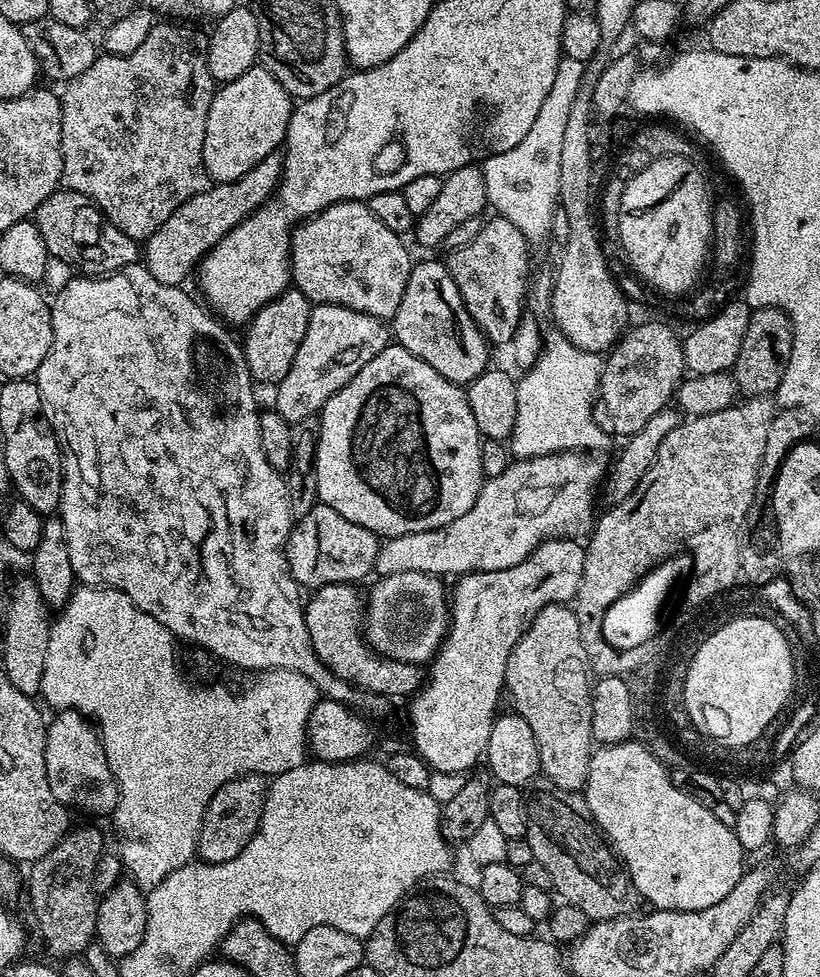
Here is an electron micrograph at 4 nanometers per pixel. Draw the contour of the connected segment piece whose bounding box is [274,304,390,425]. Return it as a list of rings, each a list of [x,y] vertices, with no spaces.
[[[337,304],[315,305],[310,314],[310,326],[306,326],[306,335],[302,337],[302,346],[298,346],[298,354],[294,354],[294,366],[290,366],[286,378],[275,385],[274,411],[282,414],[290,425],[317,415],[324,403],[338,394],[338,390],[342,390],[342,386],[389,343],[389,325],[376,316]]]

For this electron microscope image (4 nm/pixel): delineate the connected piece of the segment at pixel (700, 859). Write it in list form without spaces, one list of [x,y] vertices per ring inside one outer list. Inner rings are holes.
[[[625,742],[597,747],[590,758],[590,770],[582,789],[582,799],[588,806],[588,813],[595,820],[597,826],[600,827],[600,831],[604,833],[617,857],[622,861],[623,867],[632,880],[633,886],[638,889],[641,897],[647,903],[648,900],[652,903],[649,905],[653,909],[659,910],[665,908],[671,912],[681,912],[682,910],[694,910],[697,912],[698,910],[706,910],[706,906],[714,906],[714,902],[722,902],[722,898],[726,898],[726,894],[730,894],[730,890],[734,890],[734,886],[740,881],[741,876],[746,871],[746,863],[744,864],[746,849],[738,842],[735,831],[729,825],[718,822],[718,818],[714,818],[714,814],[710,814],[710,810],[706,810],[706,806],[698,806],[698,802],[694,802],[694,798],[690,798],[690,794],[684,794],[682,790],[678,790],[678,786],[674,786],[669,769],[665,768],[640,743]]]

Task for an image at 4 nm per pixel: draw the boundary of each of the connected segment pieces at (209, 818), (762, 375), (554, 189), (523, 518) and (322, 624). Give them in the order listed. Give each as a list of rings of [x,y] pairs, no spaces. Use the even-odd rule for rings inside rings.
[[[255,773],[236,776],[215,792],[207,804],[199,830],[196,854],[203,863],[221,864],[236,858],[242,852],[256,833],[258,822],[261,821],[266,792],[265,779]]]
[[[757,308],[752,313],[750,323],[746,325],[746,334],[742,337],[742,350],[738,350],[736,365],[730,369],[730,375],[736,382],[737,393],[744,398],[768,398],[778,390],[782,374],[786,374],[786,362],[790,362],[792,349],[792,323],[781,308]]]
[[[561,55],[558,70],[554,70],[554,82],[550,94],[538,109],[538,118],[534,126],[526,133],[526,138],[505,152],[489,156],[483,161],[486,178],[486,194],[491,207],[501,216],[505,216],[533,245],[546,241],[552,234],[552,215],[558,210],[559,201],[559,146],[562,145],[562,134],[565,133],[566,120],[579,90],[580,78],[585,65],[581,61]]]
[[[551,452],[545,456],[513,459],[508,468],[498,474],[498,478],[485,479],[474,506],[470,506],[462,518],[454,518],[454,522],[434,530],[387,537],[378,550],[375,575],[381,577],[403,572],[425,572],[441,578],[459,578],[467,576],[469,572],[494,574],[498,570],[518,566],[518,562],[527,558],[543,540],[587,537],[594,527],[596,491],[598,494],[605,482],[606,462],[604,466],[604,460],[600,456],[603,455]]]
[[[327,584],[315,589],[312,596],[307,597],[304,604],[304,617],[306,618],[306,630],[310,630],[310,642],[318,654],[318,658],[338,678],[355,684],[357,688],[365,692],[374,692],[377,696],[391,698],[391,696],[405,696],[411,698],[424,687],[426,672],[419,664],[403,664],[397,660],[388,660],[380,656],[368,645],[364,635],[364,618],[366,615],[366,600],[359,592],[356,584]]]

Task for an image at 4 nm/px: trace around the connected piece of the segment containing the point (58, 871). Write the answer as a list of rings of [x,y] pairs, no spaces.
[[[84,826],[65,833],[51,850],[42,858],[31,863],[30,874],[26,876],[26,896],[30,898],[30,908],[36,920],[39,932],[47,940],[49,952],[58,960],[69,959],[81,955],[85,946],[95,939],[95,922],[97,918],[98,894],[94,892],[94,872],[104,848],[104,836],[92,826]]]

